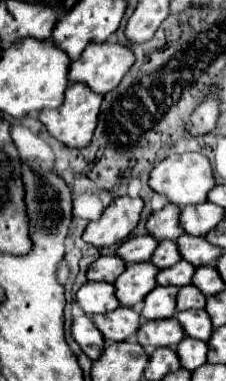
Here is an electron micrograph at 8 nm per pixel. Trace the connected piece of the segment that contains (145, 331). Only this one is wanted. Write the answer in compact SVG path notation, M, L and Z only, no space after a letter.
M176 318L168 320L152 320L142 322L140 330L136 332L136 342L140 342L144 348L160 348L160 346L176 346L184 338L184 332Z

